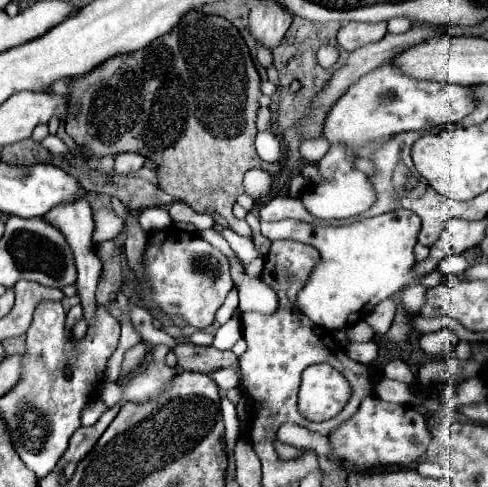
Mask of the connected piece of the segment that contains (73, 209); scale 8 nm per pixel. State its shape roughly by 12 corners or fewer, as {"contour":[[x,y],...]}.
{"contour":[[85,198],[43,216],[69,242],[83,318],[95,316],[101,260]]}

